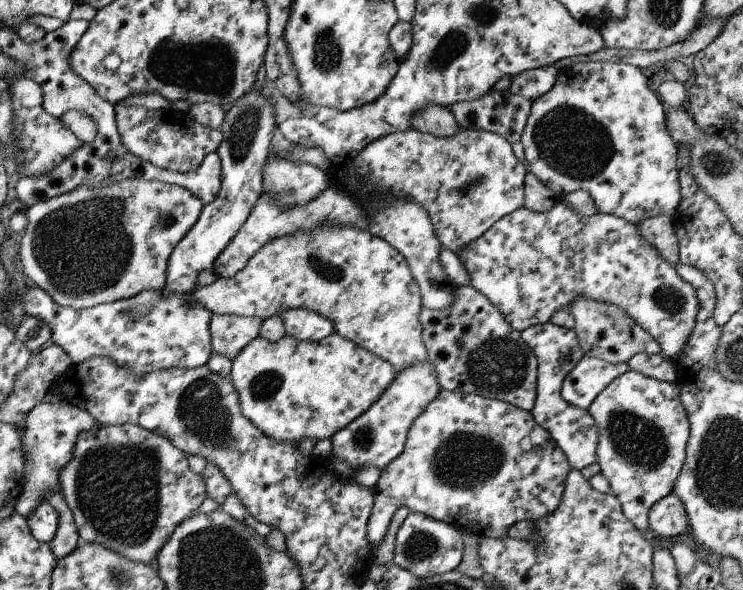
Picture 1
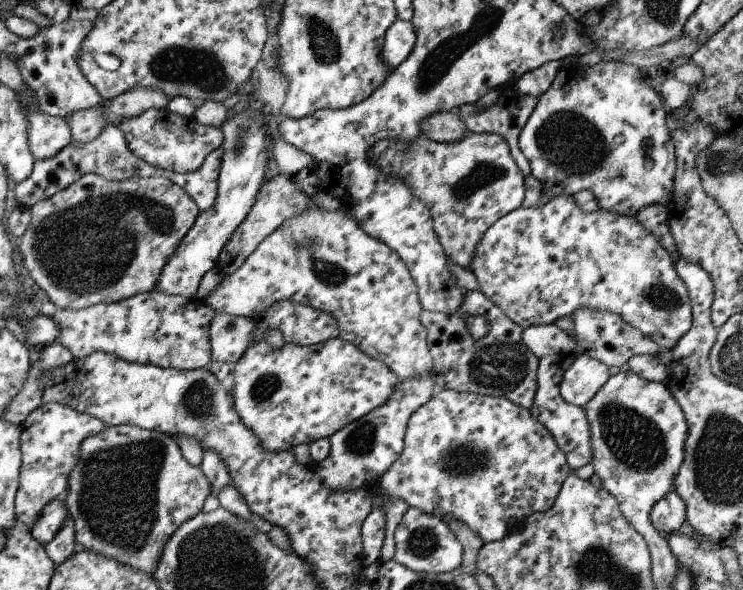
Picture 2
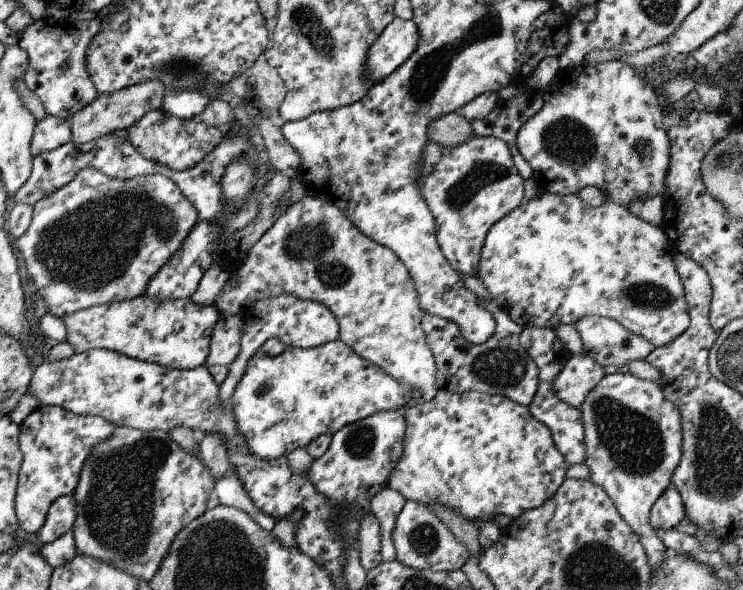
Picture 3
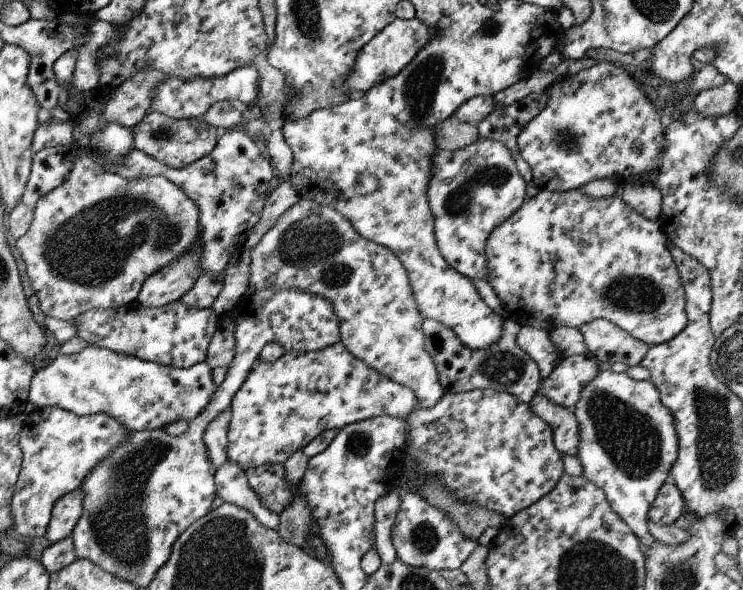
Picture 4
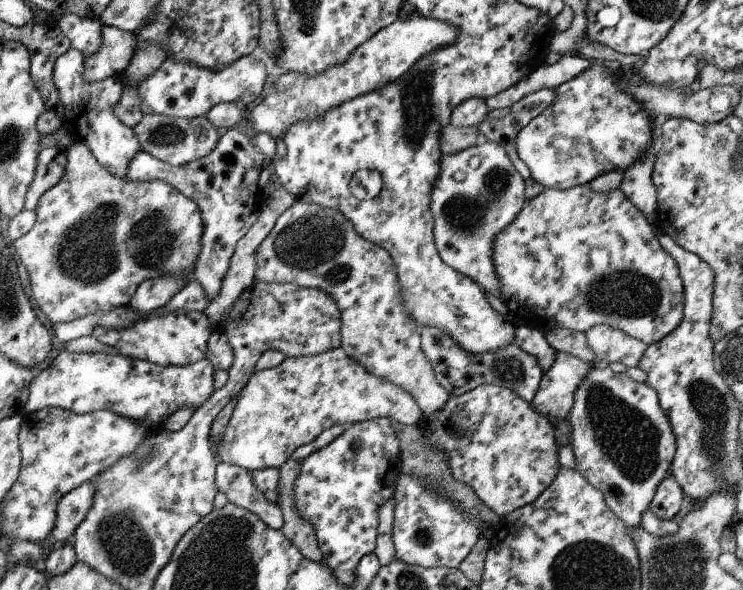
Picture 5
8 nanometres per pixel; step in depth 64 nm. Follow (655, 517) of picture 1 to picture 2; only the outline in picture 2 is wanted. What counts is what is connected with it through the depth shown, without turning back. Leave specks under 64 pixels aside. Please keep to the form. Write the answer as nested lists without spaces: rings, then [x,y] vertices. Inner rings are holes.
[[[673,488],[650,508],[649,520],[651,526],[660,534],[669,535],[678,532],[681,524],[686,520],[685,507]]]

